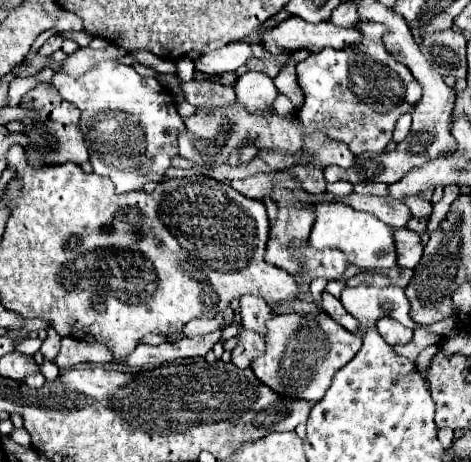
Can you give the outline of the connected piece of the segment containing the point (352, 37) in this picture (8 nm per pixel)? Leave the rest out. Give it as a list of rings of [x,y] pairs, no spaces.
[[[294,16],[262,36],[262,44],[272,54],[278,54],[280,50],[294,52],[302,48],[308,52],[322,52],[326,46],[334,50],[344,50],[360,42],[362,34],[358,28],[338,28],[330,22],[310,24]]]

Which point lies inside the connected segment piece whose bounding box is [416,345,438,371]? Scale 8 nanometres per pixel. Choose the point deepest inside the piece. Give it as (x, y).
(424, 358)

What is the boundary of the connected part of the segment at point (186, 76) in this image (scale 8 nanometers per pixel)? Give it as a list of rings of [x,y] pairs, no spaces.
[[[180,58],[176,62],[176,74],[180,80],[192,80],[194,78],[194,62],[190,58]]]

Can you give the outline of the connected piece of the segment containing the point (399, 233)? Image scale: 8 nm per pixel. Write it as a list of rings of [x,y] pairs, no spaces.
[[[400,228],[394,232],[396,248],[398,248],[398,266],[402,268],[414,268],[422,258],[422,242],[420,236],[414,230]]]

